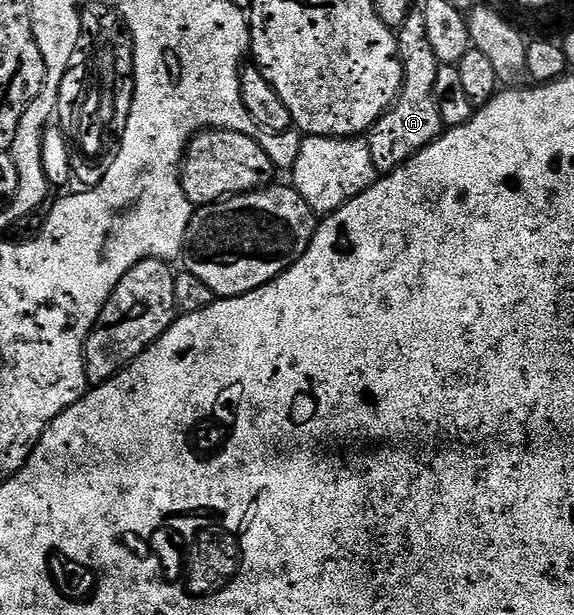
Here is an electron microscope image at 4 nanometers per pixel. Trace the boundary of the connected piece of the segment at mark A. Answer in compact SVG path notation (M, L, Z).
M415 30L407 37L402 37L401 55L405 77L403 89L399 91L394 106L377 120L365 136L375 171L380 175L387 175L399 168L409 157L415 156L425 146L431 144L445 130L435 101L435 83L440 63L433 54L433 46L429 46L422 31Z

